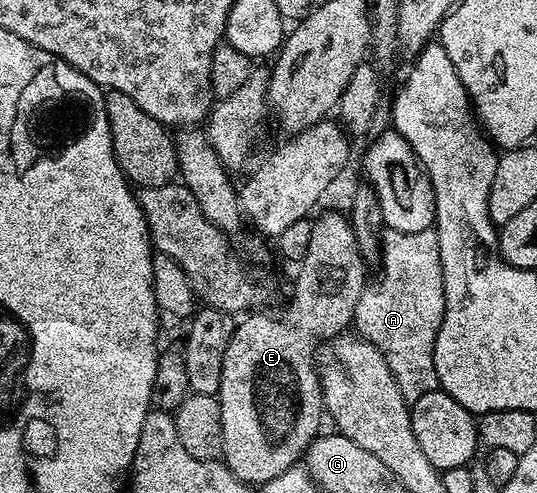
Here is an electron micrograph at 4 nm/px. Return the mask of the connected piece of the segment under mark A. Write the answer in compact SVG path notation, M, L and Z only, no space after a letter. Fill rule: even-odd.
M432 228L417 232L387 229L383 233L378 255L380 277L365 287L356 307L355 331L373 344L382 354L382 358L386 358L386 366L390 366L398 382L398 390L402 390L404 399L409 402L422 398L422 394L427 392L437 391L440 382L434 366L434 346L438 330L442 326L446 294L442 282L442 258L438 254L432 254L428 261L424 261L424 240L431 241L433 236Z

